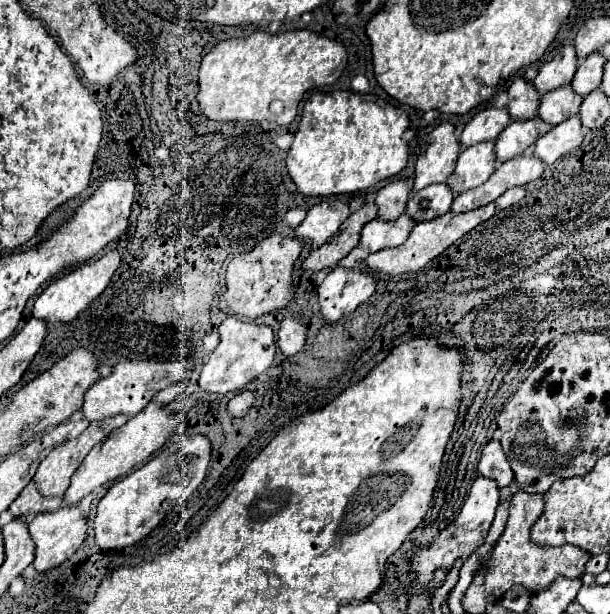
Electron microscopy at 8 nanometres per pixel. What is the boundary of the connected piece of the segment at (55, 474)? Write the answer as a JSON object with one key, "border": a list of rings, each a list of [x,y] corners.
{"border":[[[114,416],[114,418],[100,420],[100,422],[92,422],[78,438],[68,440],[68,442],[56,446],[56,448],[50,452],[50,456],[40,462],[38,472],[34,474],[34,482],[36,482],[36,486],[38,486],[38,492],[40,492],[42,496],[48,496],[48,498],[52,498],[52,496],[64,496],[66,488],[70,486],[70,476],[72,476],[74,470],[80,466],[80,462],[86,458],[86,454],[88,454],[96,444],[100,444],[114,428],[118,428],[118,426],[126,424],[126,422],[128,422],[128,416]]]}

